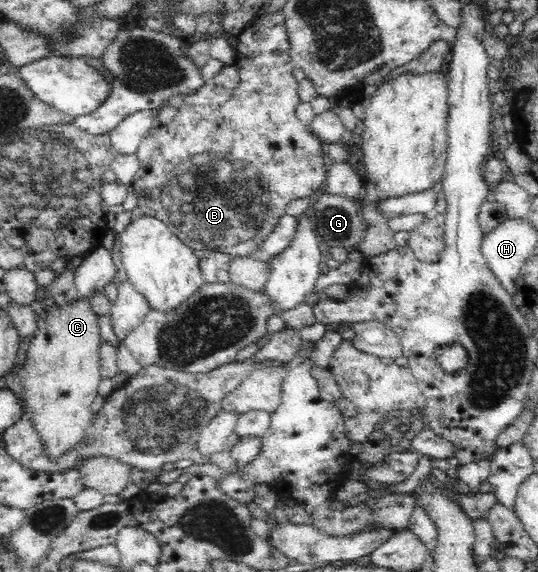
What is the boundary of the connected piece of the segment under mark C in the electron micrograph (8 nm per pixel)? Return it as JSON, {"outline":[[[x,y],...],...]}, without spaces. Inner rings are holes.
{"outline":[[[58,297],[56,303],[48,302],[45,309],[45,329],[39,328],[37,335],[30,340],[22,385],[28,415],[41,437],[45,457],[55,461],[81,444],[91,423],[91,404],[98,395],[97,388],[102,380],[102,340],[99,315],[93,312],[88,300],[78,298],[67,303]]]}

